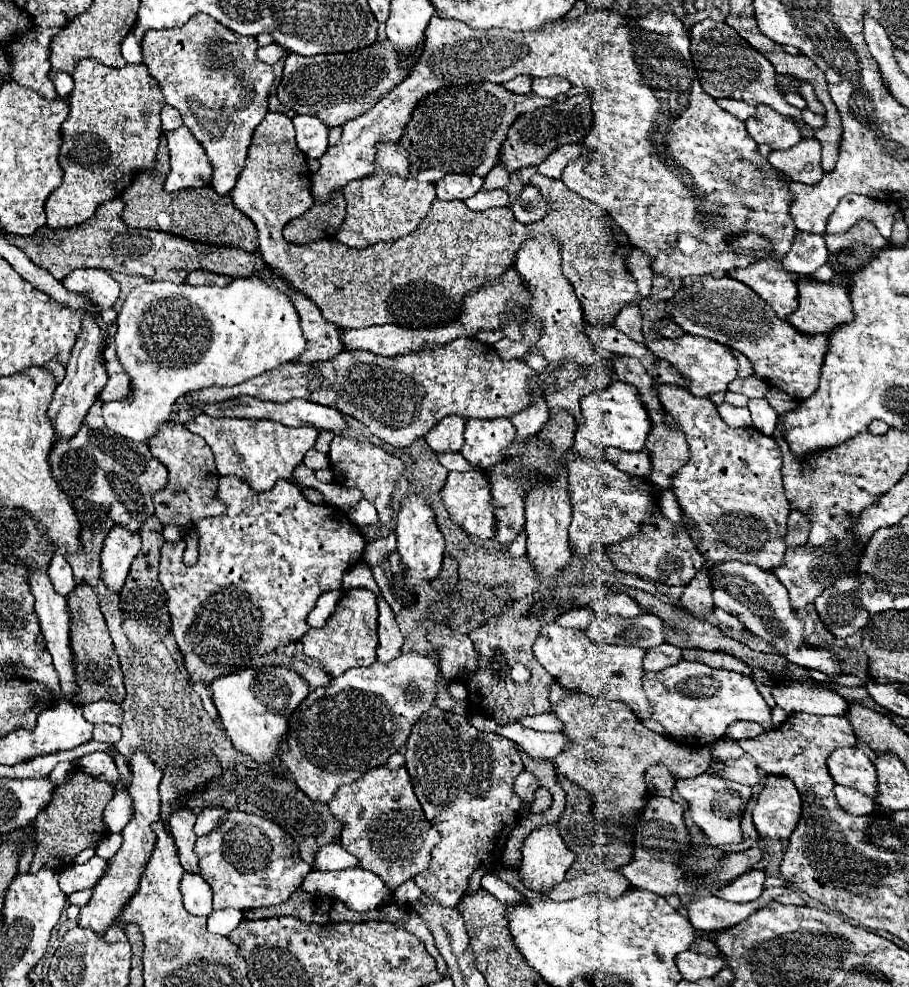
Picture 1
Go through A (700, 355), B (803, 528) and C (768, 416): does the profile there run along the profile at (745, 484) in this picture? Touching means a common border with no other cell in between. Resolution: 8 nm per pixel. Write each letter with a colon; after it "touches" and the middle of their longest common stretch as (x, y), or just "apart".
A: touches (694, 394)
B: touches (787, 529)
C: touches (761, 432)

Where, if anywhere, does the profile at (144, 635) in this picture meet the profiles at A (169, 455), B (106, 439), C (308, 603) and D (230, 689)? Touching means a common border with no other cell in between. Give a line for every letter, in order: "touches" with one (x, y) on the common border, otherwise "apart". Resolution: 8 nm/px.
A: touches (159, 520)
B: touches (144, 521)
C: touches (163, 588)
D: apart

